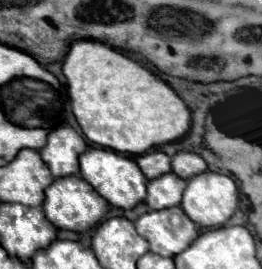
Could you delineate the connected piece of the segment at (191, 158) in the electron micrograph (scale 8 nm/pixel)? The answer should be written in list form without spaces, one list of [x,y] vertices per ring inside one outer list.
[[[180,151],[172,157],[172,171],[176,175],[180,175],[182,179],[190,179],[198,173],[204,173],[208,169],[206,161],[196,155],[196,153],[190,153],[190,151]]]

